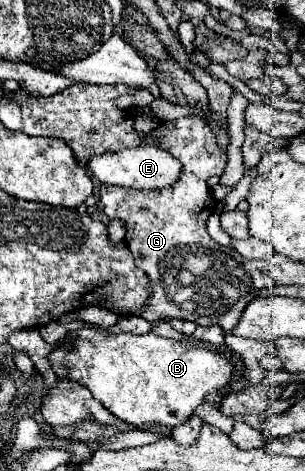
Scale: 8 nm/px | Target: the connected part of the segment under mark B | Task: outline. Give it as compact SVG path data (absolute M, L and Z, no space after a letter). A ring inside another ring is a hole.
M83 327L67 335L79 337L75 349L59 347L49 355L57 377L69 377L71 381L85 385L107 411L131 427L159 423L173 429L183 425L205 397L227 387L233 375L233 363L227 361L225 355L207 349L189 349L185 343L153 333L109 335Z

